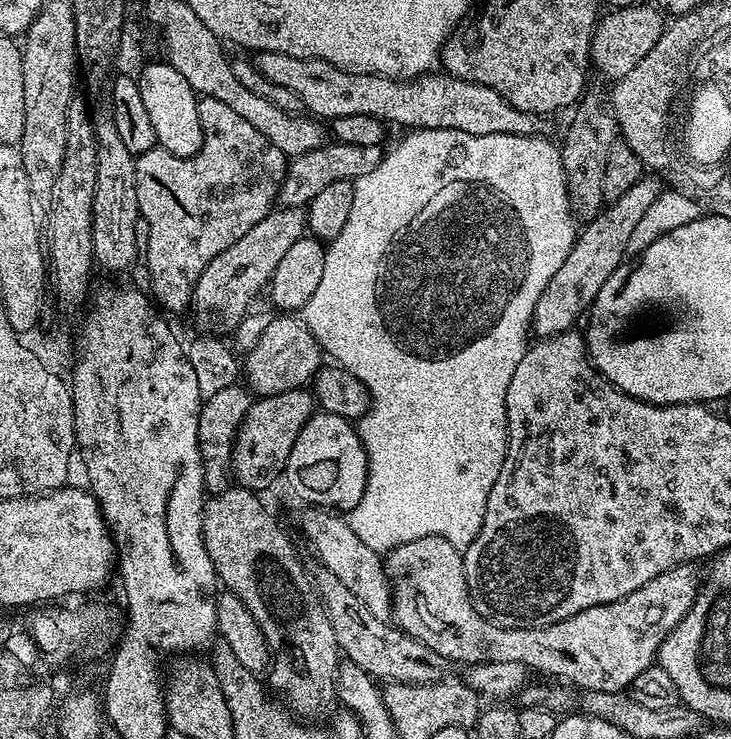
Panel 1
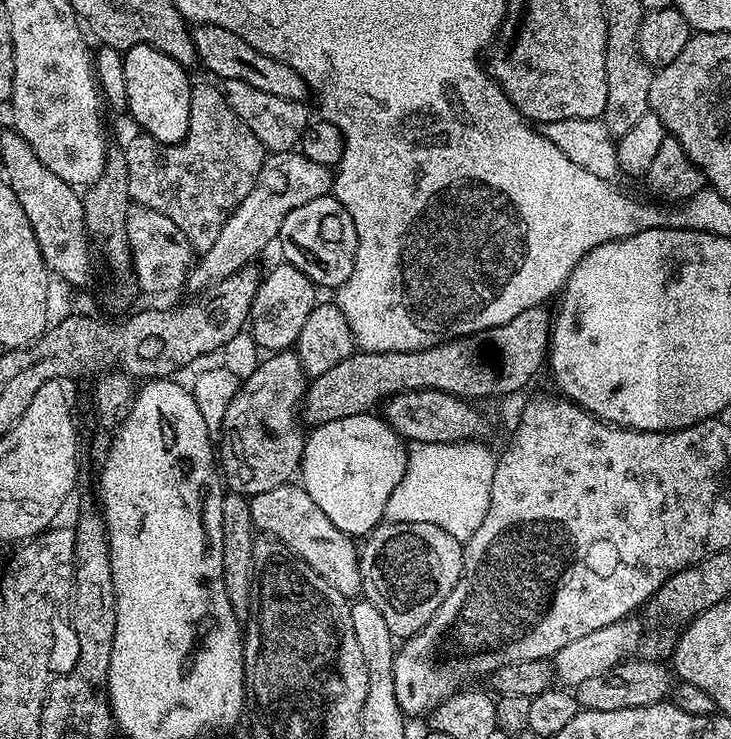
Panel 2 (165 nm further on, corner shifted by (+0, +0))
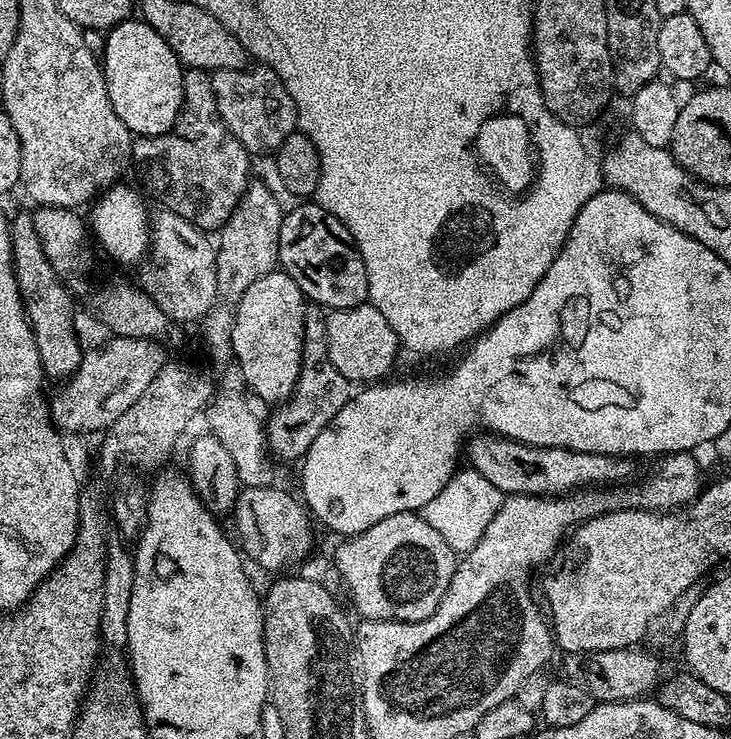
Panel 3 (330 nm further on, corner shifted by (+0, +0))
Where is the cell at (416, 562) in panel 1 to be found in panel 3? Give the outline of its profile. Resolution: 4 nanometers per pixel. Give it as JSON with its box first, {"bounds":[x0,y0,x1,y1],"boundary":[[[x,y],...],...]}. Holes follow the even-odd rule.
{"bounds":[336,511,458,624],"boundary":[[[419,511],[390,514],[390,518],[382,518],[382,522],[374,522],[370,530],[360,532],[339,541],[336,548],[336,568],[348,587],[348,596],[352,604],[366,620],[404,620],[407,624],[416,624],[420,620],[430,618],[434,610],[438,610],[438,602],[446,594],[450,586],[450,578],[454,578],[458,563],[457,553],[453,552],[446,538],[424,520]]]}

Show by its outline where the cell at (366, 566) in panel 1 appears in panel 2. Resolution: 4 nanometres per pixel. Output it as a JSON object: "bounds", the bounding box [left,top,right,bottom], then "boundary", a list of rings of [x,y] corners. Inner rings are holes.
{"bounds":[250,482,361,598],"boundary":[[[289,482],[278,486],[278,490],[266,490],[266,494],[251,497],[250,503],[253,525],[259,531],[261,528],[265,537],[286,545],[299,560],[305,560],[343,596],[352,598],[361,591],[357,541],[338,530],[338,526],[334,526],[334,522],[330,522],[330,518],[326,518],[326,514],[322,514],[318,506],[314,506],[310,494],[306,494],[303,486]]]}

